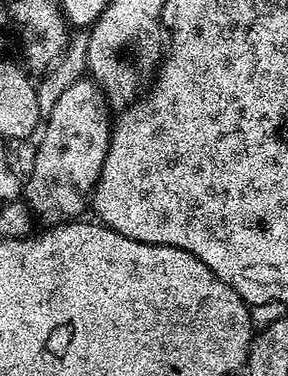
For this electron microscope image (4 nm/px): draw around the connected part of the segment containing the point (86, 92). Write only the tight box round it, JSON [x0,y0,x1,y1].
[22,79,113,226]

